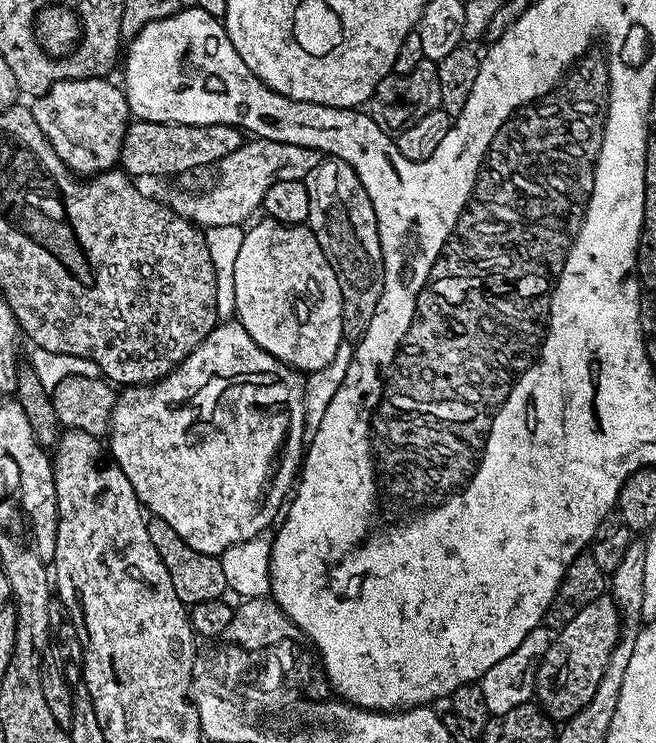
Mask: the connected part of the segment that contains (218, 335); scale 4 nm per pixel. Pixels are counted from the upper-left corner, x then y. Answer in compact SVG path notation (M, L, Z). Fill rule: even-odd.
M217 323L212 333L184 359L183 367L176 368L164 379L157 380L155 384L128 386L119 393L116 409L112 411L110 425L111 459L115 460L118 467L124 471L126 478L130 478L130 486L134 486L136 497L140 499L141 505L152 516L162 518L162 522L170 522L170 526L174 526L178 535L190 546L194 546L194 550L198 550L202 554L219 556L221 552L225 552L238 542L246 542L267 533L267 528L273 527L274 521L281 515L282 509L293 491L298 479L298 469L301 467L302 457L306 451L304 382L305 377L295 368L291 368L289 364L283 364L278 358L266 354L266 350L262 350L258 346L258 342L254 342L254 338L250 338L250 334L246 334L246 330L240 323Z

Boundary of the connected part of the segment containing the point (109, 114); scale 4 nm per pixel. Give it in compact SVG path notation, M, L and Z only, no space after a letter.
M102 76L63 80L30 104L34 122L38 122L54 154L58 154L69 172L80 178L91 178L115 169L120 163L120 147L130 123L130 113L123 87L110 81Z

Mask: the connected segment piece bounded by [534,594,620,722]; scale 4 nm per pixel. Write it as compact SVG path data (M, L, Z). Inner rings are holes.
M608 594L594 598L590 606L585 606L571 622L566 622L566 626L553 635L552 644L538 666L534 697L535 703L552 721L566 722L578 714L590 698L594 698L594 690L598 690L598 682L602 682L602 674L619 637L620 612Z

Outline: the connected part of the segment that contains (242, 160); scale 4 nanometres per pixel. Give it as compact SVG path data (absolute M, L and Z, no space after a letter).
M259 138L245 139L244 145L234 154L221 160L218 165L220 173L216 181L209 186L208 192L196 192L191 196L188 192L176 192L170 199L170 207L201 229L209 230L216 224L216 216L228 216L232 224L240 224L243 220L251 221L257 211L261 211L266 190L274 186L274 182L283 180L303 180L321 162L321 153L315 148L294 146L290 142L270 142Z

